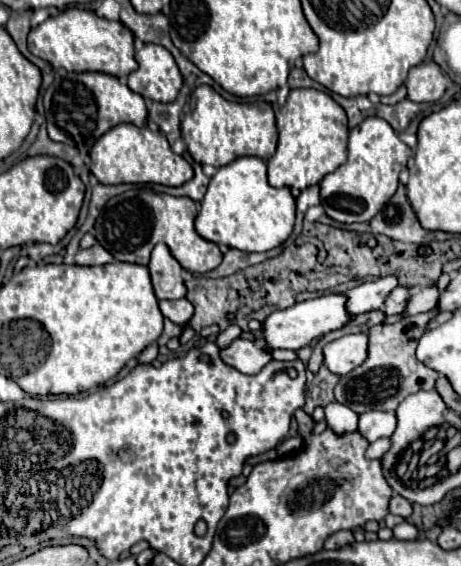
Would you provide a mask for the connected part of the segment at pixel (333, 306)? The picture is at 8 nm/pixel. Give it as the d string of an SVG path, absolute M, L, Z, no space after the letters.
M330 293L330 295L322 295L316 299L296 303L294 307L288 307L282 311L274 311L264 321L264 339L266 339L270 349L292 349L292 351L296 351L300 347L306 347L312 343L312 339L320 339L328 331L342 329L344 325L348 325L354 319L354 315L348 311L346 303L348 303L346 295Z

